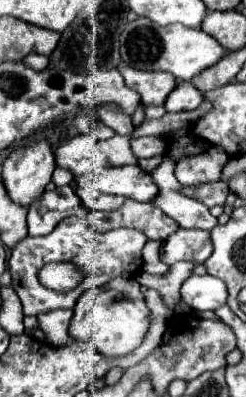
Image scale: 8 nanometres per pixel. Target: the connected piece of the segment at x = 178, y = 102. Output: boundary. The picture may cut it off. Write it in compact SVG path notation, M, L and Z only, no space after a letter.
M178 82L176 88L170 92L170 96L164 102L166 112L182 112L182 110L194 110L202 104L202 94L198 88L194 88L190 82Z

